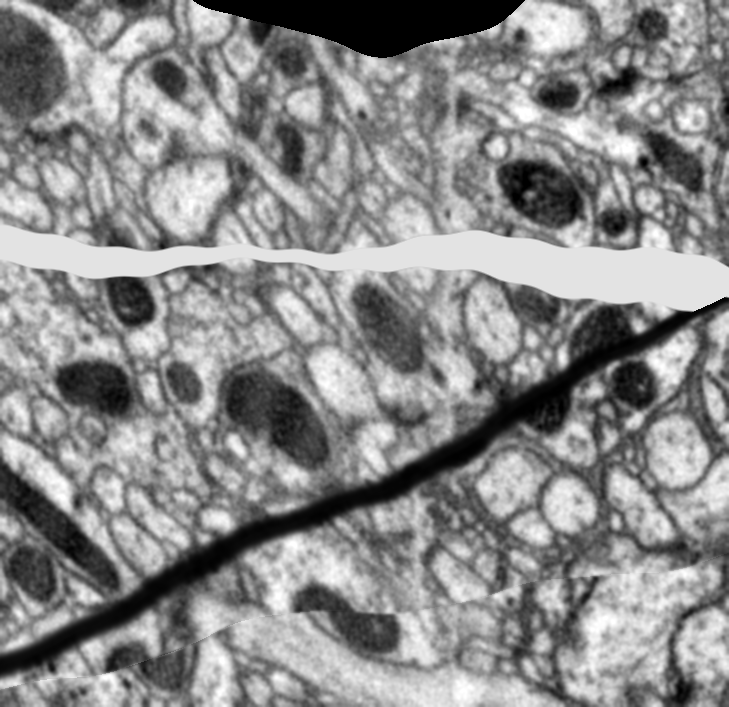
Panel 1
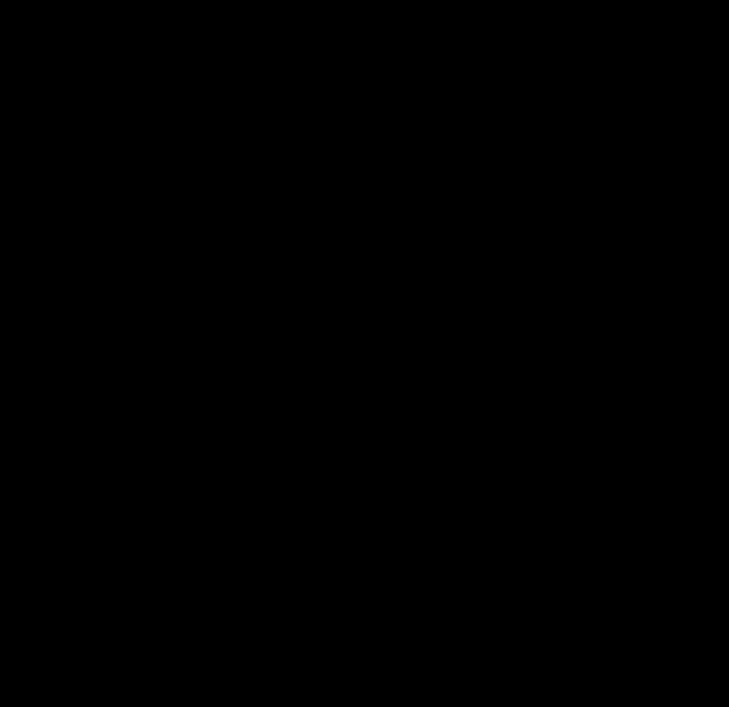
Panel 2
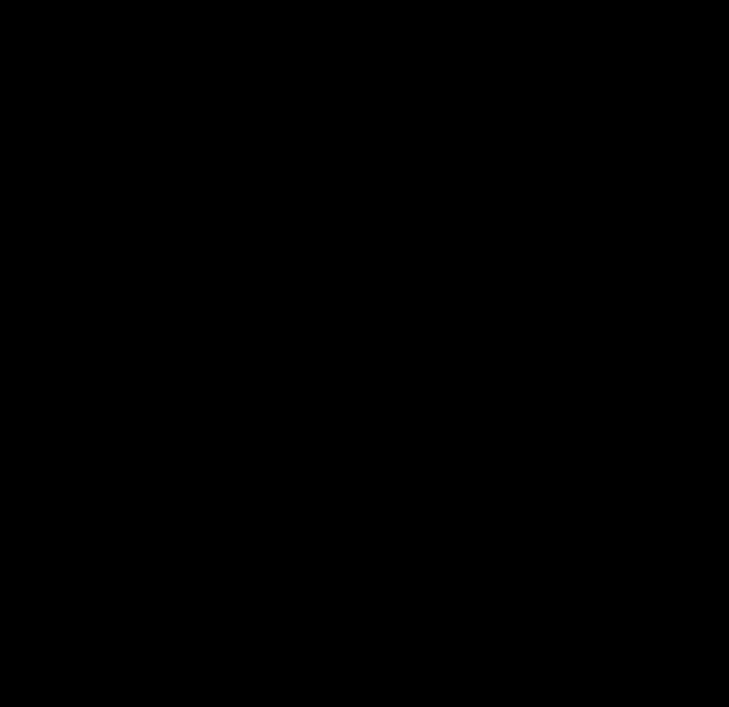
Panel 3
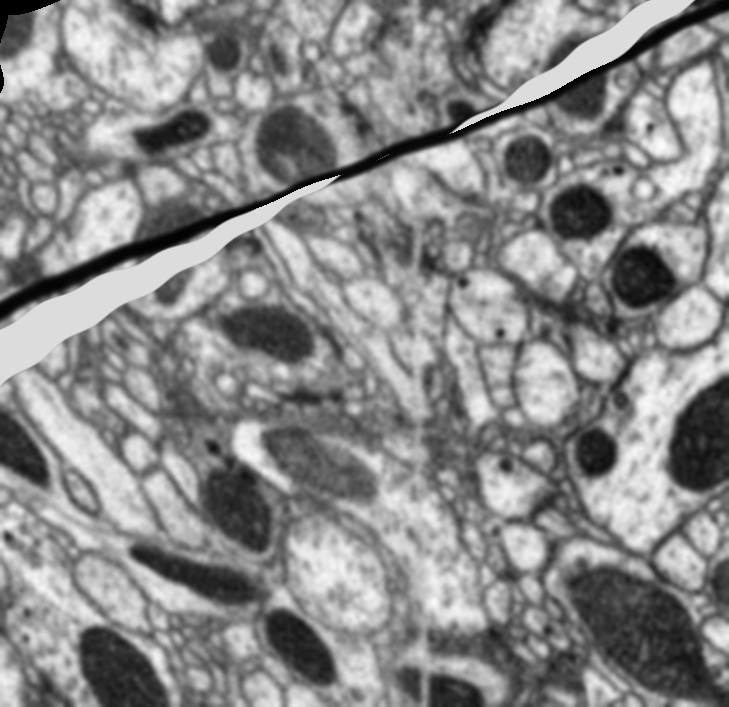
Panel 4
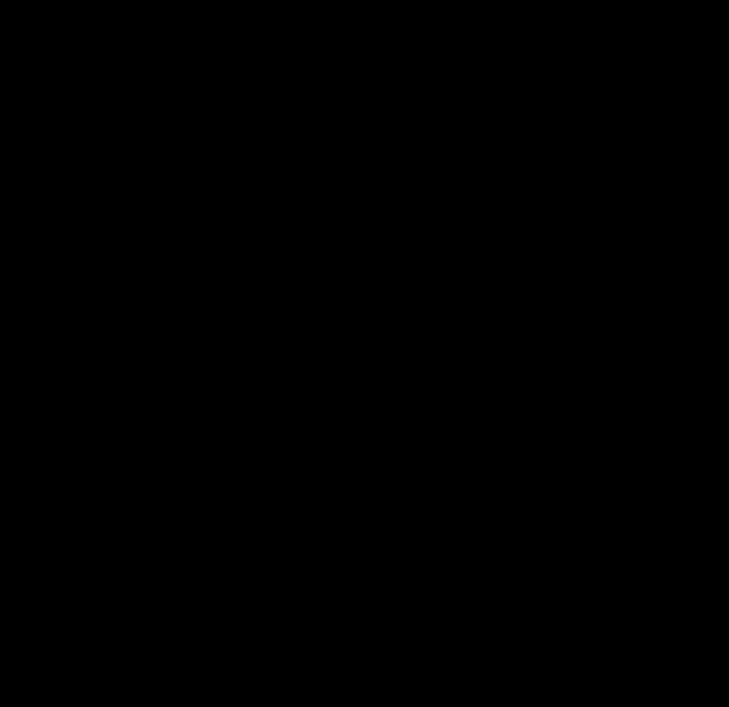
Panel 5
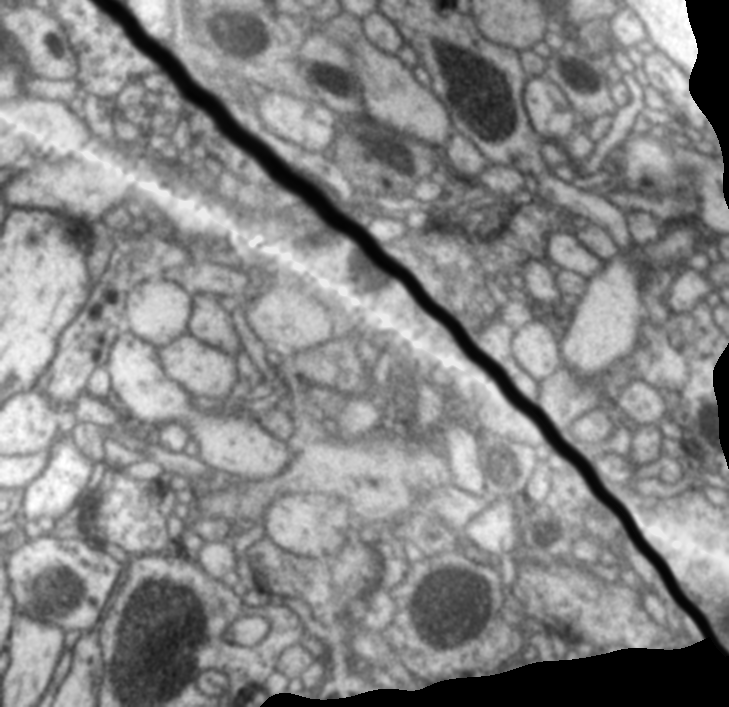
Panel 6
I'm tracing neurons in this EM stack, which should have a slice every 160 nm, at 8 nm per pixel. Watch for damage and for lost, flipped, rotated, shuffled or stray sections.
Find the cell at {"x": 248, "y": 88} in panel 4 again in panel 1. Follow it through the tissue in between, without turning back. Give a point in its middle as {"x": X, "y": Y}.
{"x": 307, "y": 106}

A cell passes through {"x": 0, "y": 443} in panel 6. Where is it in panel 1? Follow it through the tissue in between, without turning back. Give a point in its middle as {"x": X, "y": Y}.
{"x": 679, "y": 452}

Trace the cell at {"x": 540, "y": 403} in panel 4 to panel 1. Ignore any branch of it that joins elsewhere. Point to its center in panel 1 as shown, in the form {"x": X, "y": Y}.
{"x": 570, "y": 505}

